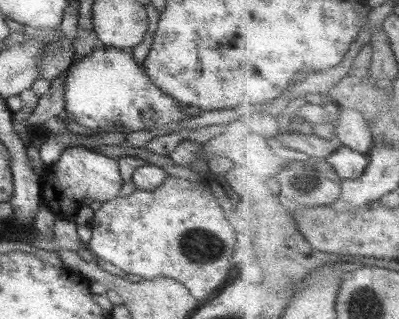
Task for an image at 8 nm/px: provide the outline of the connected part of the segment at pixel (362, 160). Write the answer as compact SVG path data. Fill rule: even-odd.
M344 145L331 154L327 161L334 166L336 172L344 181L362 177L371 164L371 157L369 154Z

